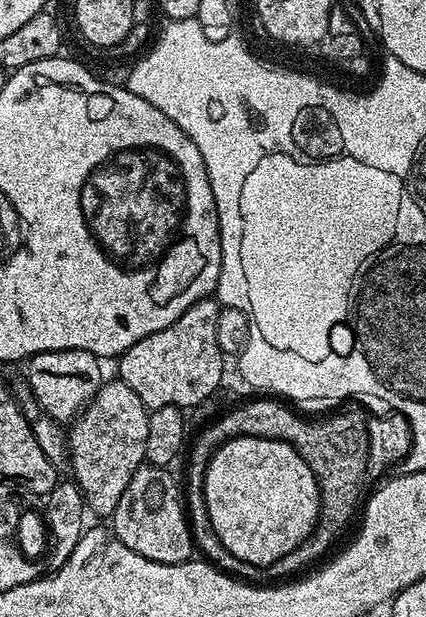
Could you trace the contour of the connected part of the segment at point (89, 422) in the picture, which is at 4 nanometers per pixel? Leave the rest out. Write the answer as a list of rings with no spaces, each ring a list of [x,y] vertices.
[[[121,379],[102,383],[93,399],[86,404],[80,416],[72,421],[67,432],[69,445],[68,467],[73,467],[72,483],[81,491],[85,507],[97,516],[112,517],[127,482],[146,463],[147,422],[150,409]]]

